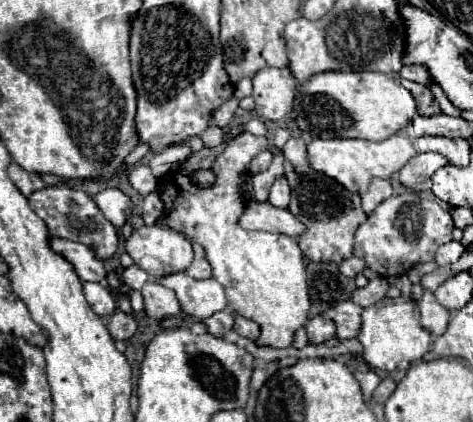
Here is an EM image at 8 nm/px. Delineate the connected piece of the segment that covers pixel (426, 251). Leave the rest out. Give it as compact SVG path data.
M415 192L391 196L357 228L353 256L363 258L367 268L381 278L401 276L415 264L431 262L435 250L451 240L451 230L453 218L439 202L425 200Z

